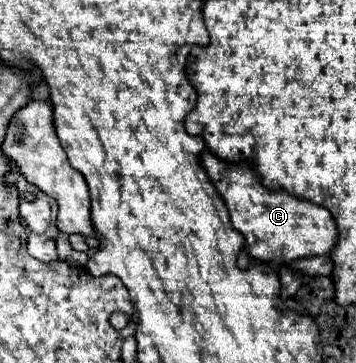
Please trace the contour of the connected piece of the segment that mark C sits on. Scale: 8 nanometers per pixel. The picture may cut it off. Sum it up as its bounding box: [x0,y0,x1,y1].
[200,150,338,268]

